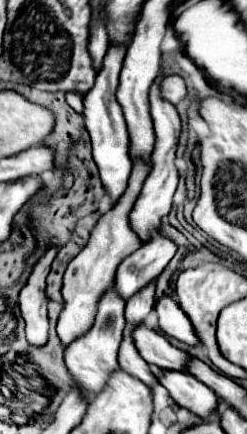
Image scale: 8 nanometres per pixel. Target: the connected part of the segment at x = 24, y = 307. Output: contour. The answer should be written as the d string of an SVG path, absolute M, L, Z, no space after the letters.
M49 245L45 255L37 261L37 265L31 269L31 275L27 279L27 285L19 293L19 307L23 313L23 319L27 323L27 339L33 345L43 345L47 341L47 297L45 297L45 277L49 273L51 261L55 259L59 247Z

